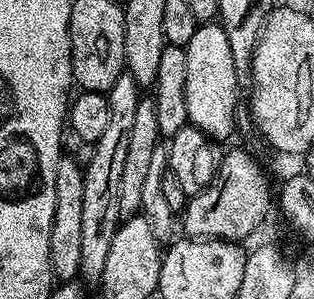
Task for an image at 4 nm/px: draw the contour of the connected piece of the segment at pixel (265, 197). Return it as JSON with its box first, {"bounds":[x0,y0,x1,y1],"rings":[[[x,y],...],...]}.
{"bounds":[184,150,269,241],"rings":[[[226,150],[210,187],[204,187],[185,204],[184,234],[195,239],[245,241],[269,211],[269,179],[253,155]]]}

